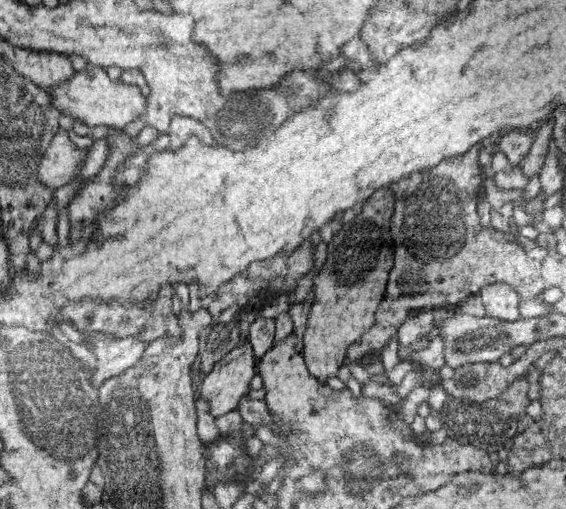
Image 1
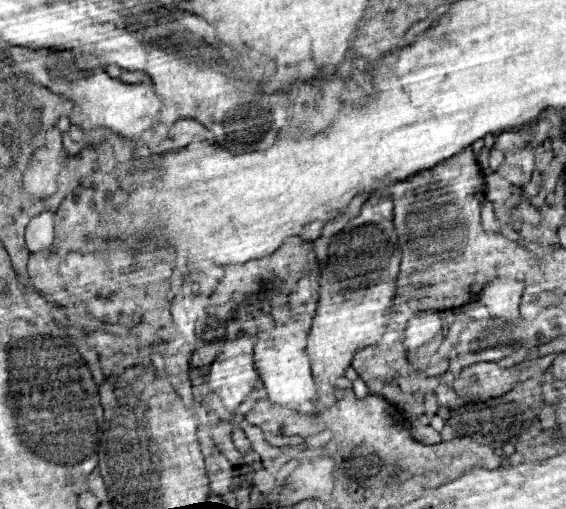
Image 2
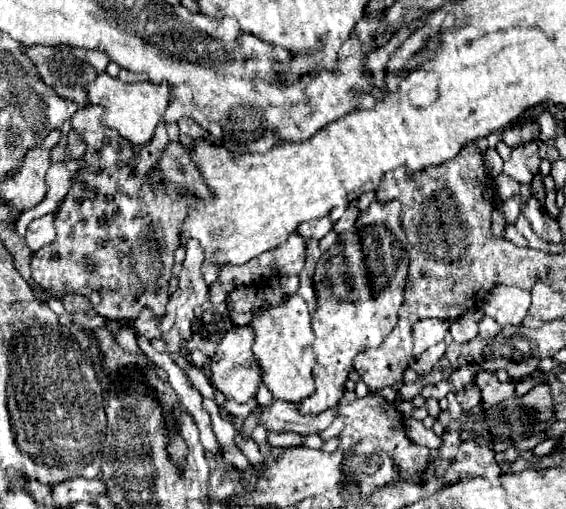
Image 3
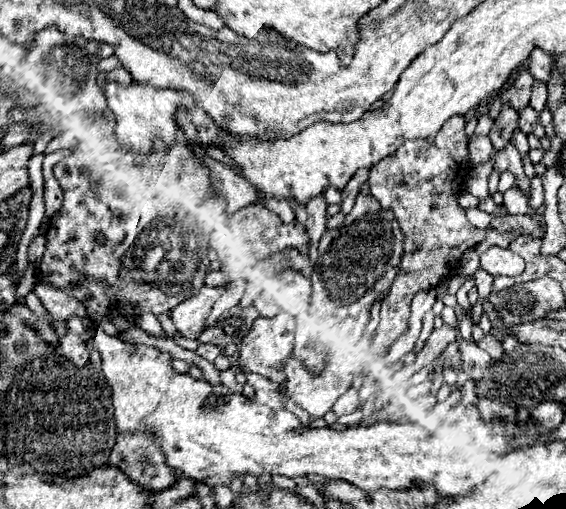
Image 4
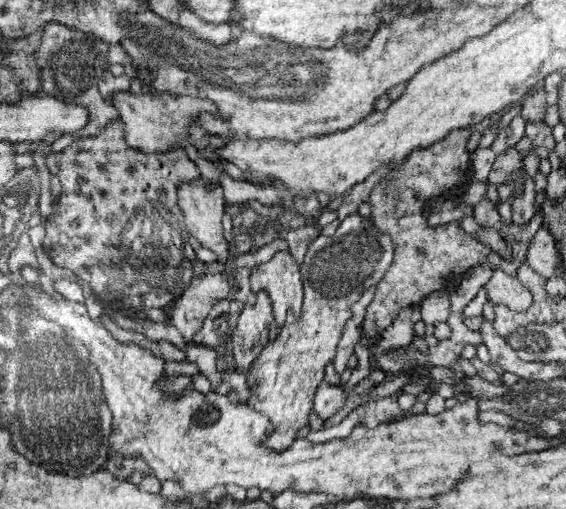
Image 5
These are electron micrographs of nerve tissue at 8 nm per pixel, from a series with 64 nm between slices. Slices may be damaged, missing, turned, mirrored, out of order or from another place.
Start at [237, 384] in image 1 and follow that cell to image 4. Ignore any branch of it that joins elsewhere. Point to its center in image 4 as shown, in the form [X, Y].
[264, 352]

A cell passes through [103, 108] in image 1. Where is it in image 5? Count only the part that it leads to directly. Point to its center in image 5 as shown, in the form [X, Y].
[153, 122]

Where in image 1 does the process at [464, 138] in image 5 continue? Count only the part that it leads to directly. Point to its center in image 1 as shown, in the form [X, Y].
[444, 256]

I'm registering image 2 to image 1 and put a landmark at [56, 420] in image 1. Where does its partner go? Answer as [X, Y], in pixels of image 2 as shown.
[54, 423]

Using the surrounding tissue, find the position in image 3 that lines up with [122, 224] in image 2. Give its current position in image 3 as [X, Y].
[122, 226]

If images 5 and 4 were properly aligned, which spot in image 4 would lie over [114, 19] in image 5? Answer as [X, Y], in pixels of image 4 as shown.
[115, 10]

